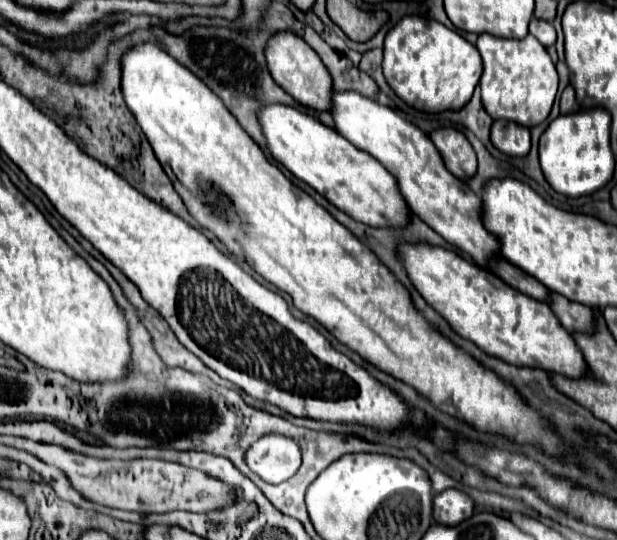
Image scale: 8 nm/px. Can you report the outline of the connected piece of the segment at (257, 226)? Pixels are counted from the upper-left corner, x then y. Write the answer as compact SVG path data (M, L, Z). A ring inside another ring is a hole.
M144 42L130 46L120 56L120 90L128 110L134 114L146 134L156 158L172 180L176 192L184 200L188 212L214 232L230 252L248 262L266 282L290 294L294 306L318 320L350 350L380 370L412 384L436 408L450 416L462 418L484 432L502 432L518 442L530 442L548 454L562 454L562 446L554 438L548 424L534 412L518 392L500 380L494 372L480 366L464 350L456 348L434 326L430 326L412 306L408 290L368 252L352 232L340 226L324 208L320 208L304 190L294 186L278 166L268 162L264 152L240 128L236 118L224 108L222 100L198 80L188 68L156 44Z

